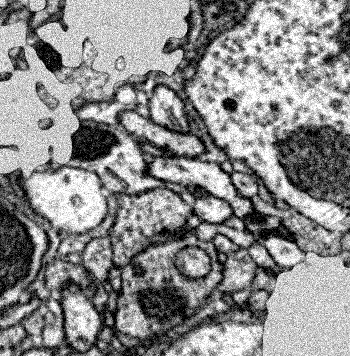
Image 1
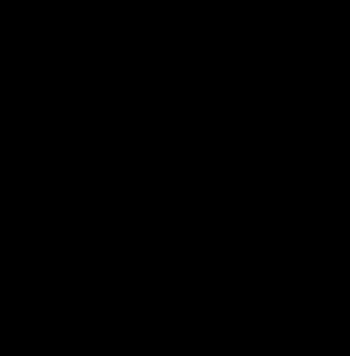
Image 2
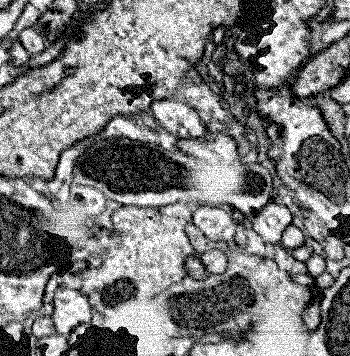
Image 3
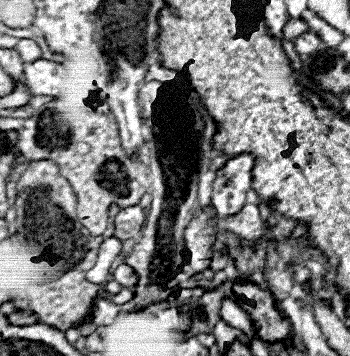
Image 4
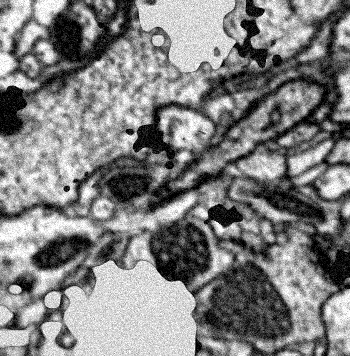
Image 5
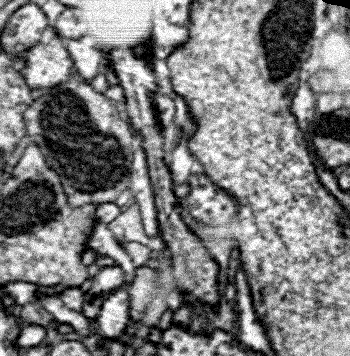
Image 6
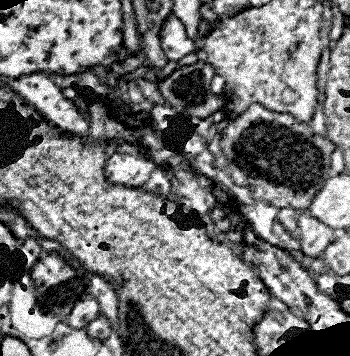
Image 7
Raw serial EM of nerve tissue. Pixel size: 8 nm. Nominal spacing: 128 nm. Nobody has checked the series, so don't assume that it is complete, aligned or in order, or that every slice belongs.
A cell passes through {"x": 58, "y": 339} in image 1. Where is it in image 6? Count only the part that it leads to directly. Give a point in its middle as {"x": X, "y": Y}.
{"x": 85, "y": 52}

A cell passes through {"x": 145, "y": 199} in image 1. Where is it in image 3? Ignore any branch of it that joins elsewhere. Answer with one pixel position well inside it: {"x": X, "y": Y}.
{"x": 147, "y": 255}

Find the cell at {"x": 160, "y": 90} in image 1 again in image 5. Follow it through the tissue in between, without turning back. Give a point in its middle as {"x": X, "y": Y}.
{"x": 179, "y": 128}

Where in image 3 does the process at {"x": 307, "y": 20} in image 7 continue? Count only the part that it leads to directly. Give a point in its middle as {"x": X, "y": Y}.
{"x": 254, "y": 295}

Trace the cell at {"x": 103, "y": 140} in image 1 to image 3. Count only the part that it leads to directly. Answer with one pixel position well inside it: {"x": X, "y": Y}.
{"x": 142, "y": 175}

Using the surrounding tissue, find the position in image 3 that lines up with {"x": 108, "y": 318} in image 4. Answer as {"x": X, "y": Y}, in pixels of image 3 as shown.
{"x": 315, "y": 244}

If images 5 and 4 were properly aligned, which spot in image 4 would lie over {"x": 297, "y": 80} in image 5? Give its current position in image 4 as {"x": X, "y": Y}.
{"x": 272, "y": 301}

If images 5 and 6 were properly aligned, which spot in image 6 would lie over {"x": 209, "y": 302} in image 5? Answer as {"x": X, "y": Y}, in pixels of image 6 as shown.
{"x": 47, "y": 170}

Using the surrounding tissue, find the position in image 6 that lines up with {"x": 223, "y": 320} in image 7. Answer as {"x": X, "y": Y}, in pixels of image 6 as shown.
{"x": 203, "y": 31}

